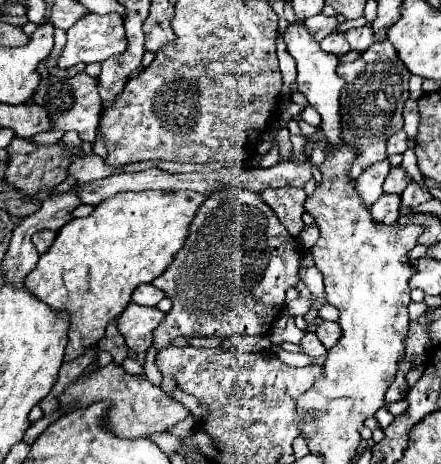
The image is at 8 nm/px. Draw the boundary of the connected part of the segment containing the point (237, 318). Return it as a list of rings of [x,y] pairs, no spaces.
[[[234,189],[230,192],[230,196],[224,194],[226,190],[220,190],[204,200],[198,214],[190,222],[190,230],[184,246],[176,252],[166,272],[152,282],[174,304],[172,310],[162,320],[160,328],[156,328],[154,332],[154,346],[158,346],[158,350],[168,346],[178,336],[184,338],[188,336],[222,338],[222,336],[236,336],[236,334],[264,336],[270,332],[274,320],[284,310],[282,304],[284,304],[286,288],[294,286],[300,280],[298,268],[302,258],[302,246],[300,242],[292,242],[292,236],[280,224],[276,214],[260,200],[258,194],[248,192],[248,189]]]

